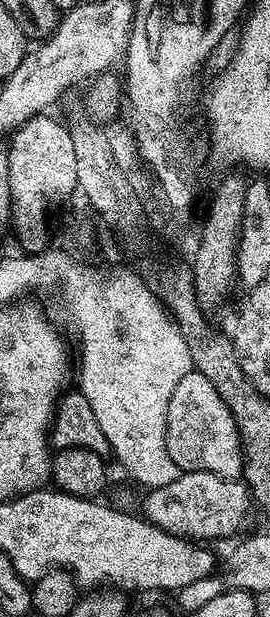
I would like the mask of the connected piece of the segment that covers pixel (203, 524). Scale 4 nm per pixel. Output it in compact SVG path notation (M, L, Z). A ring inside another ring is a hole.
M181 472L168 486L153 488L144 500L143 515L151 524L185 538L228 536L248 520L254 496L243 479L231 480L209 472Z

